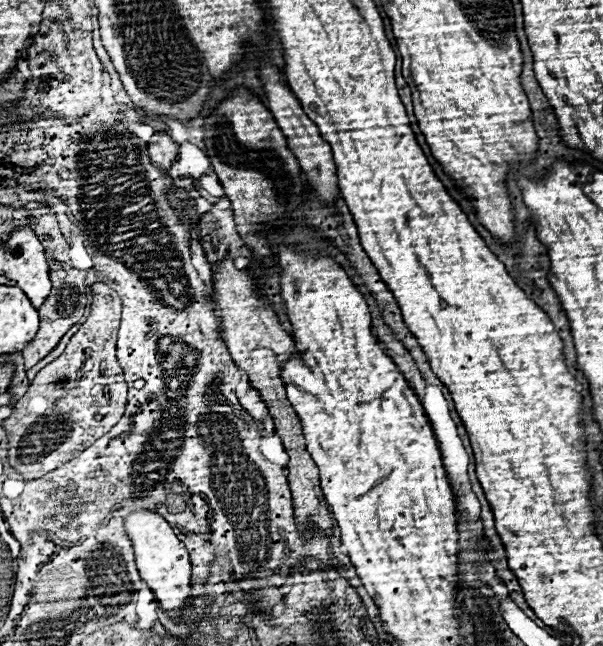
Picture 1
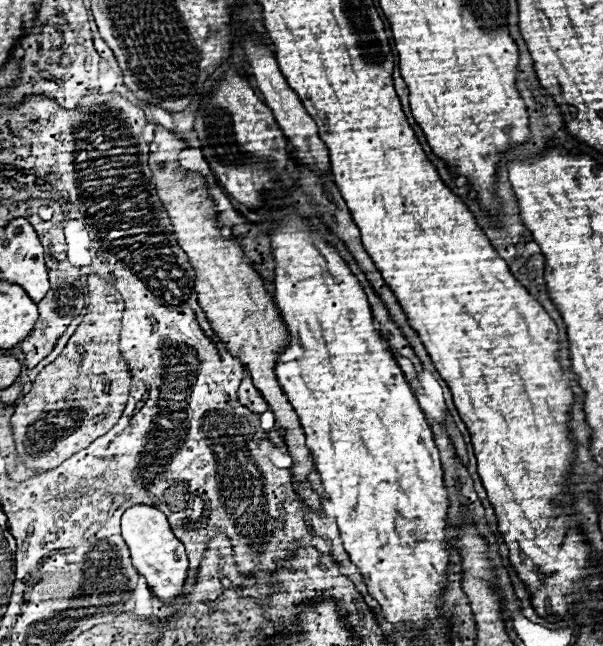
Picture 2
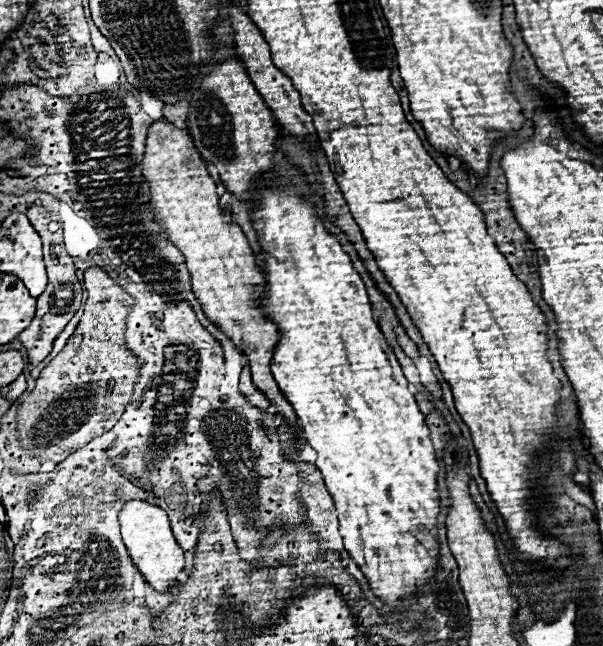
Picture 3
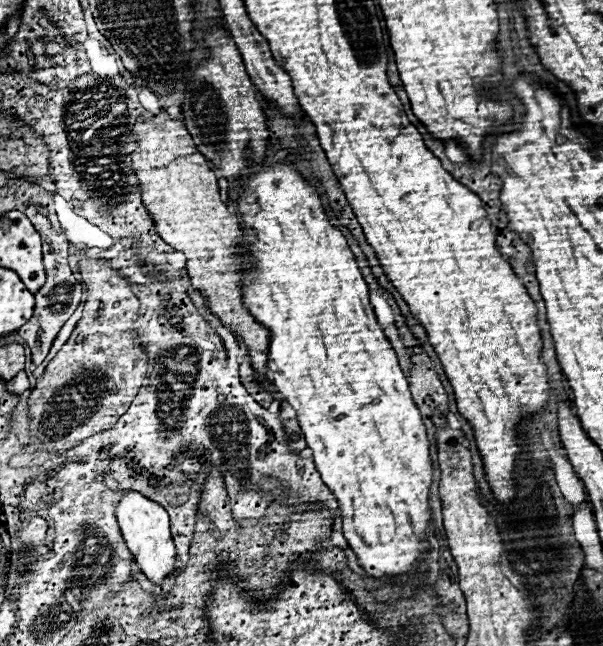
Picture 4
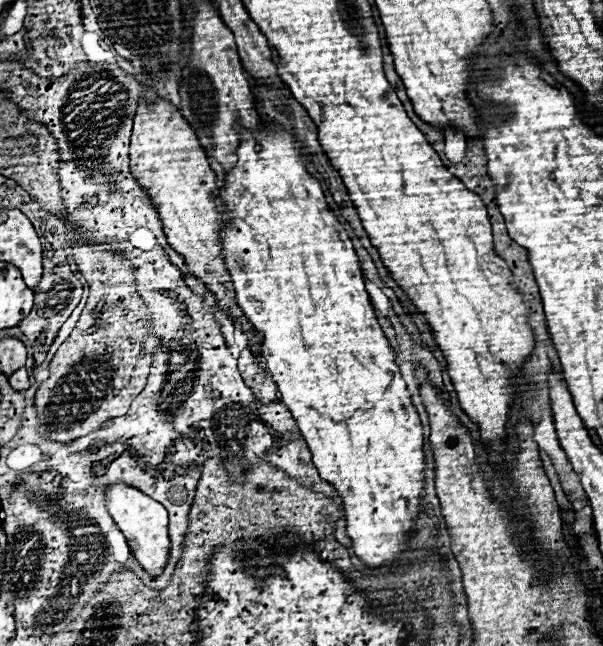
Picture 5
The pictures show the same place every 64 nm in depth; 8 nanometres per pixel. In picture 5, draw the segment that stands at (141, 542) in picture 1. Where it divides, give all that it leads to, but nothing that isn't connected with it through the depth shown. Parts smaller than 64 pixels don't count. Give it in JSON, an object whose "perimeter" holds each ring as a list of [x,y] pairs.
{"perimeter":[[[122,482],[108,486],[106,502],[108,502],[108,512],[114,518],[114,522],[118,524],[118,528],[122,530],[122,534],[126,536],[134,558],[140,562],[140,566],[150,576],[160,576],[164,572],[168,556],[170,556],[168,512],[166,512],[166,508],[160,502],[146,496],[144,492],[132,488],[132,486],[126,486]]]}

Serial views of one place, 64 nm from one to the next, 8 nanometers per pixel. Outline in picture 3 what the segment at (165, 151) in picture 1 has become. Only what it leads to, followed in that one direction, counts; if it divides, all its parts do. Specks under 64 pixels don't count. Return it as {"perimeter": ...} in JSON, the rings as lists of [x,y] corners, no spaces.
{"perimeter":[[[154,122],[148,128],[142,174],[150,184],[150,206],[158,214],[158,222],[162,224],[166,236],[186,256],[186,266],[192,276],[192,290],[202,304],[204,314],[232,340],[242,354],[246,354],[256,388],[268,396],[278,414],[284,416],[284,420],[294,428],[296,414],[292,412],[288,400],[280,396],[280,388],[276,388],[276,380],[272,380],[270,372],[272,352],[280,340],[280,330],[276,324],[272,324],[272,320],[268,320],[268,316],[264,316],[264,310],[260,308],[260,296],[264,296],[264,276],[256,270],[252,250],[240,226],[224,222],[216,182],[210,178],[204,160],[200,154],[196,154],[194,144],[184,130],[164,122]]]}

